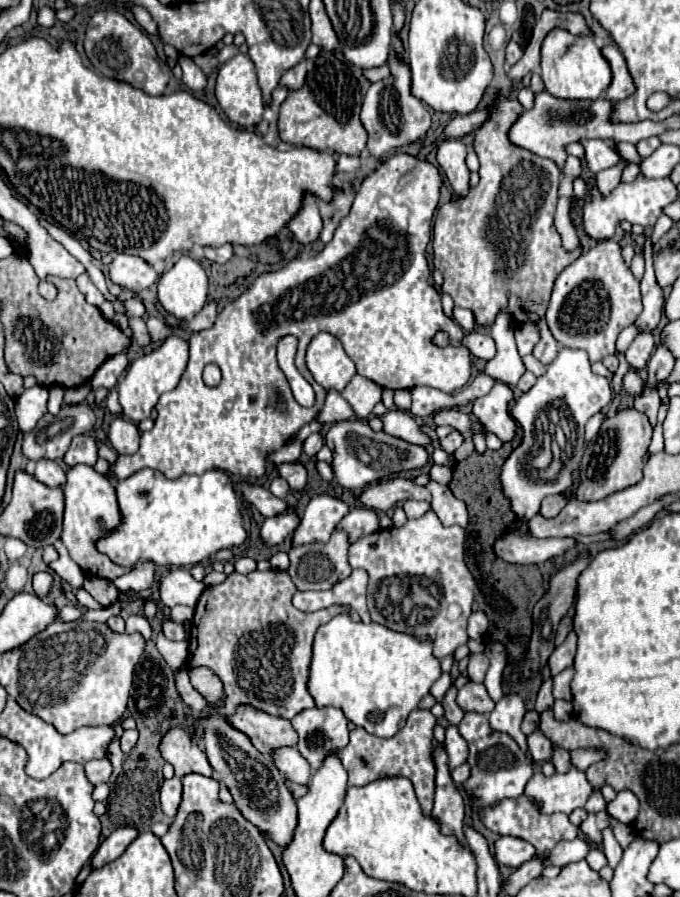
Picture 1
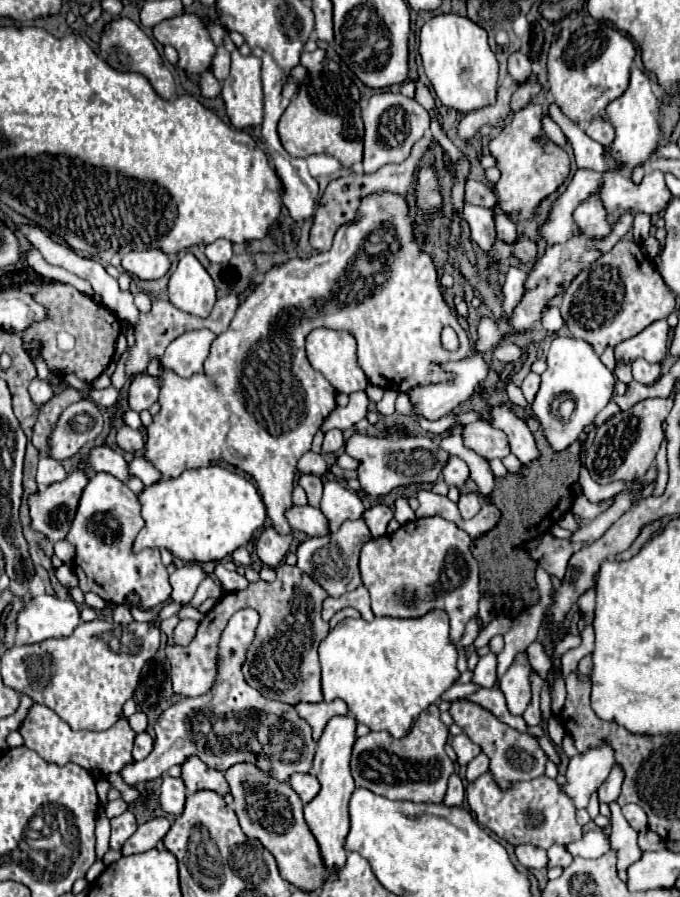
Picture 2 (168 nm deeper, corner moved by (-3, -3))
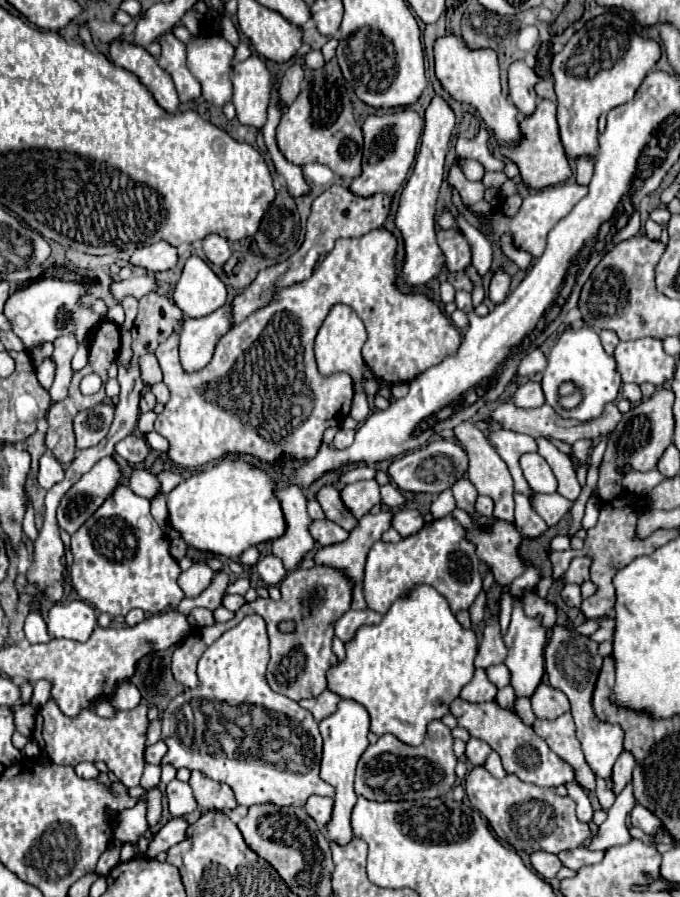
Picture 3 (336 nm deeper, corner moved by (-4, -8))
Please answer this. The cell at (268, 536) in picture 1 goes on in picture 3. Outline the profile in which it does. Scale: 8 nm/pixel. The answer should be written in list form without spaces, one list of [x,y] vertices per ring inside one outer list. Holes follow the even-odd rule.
[[[272,553],[270,555],[264,555],[258,563],[256,563],[256,569],[258,569],[258,575],[262,577],[262,581],[270,587],[270,585],[278,585],[284,577],[286,577],[286,569],[282,565],[282,561],[278,557],[274,557]]]

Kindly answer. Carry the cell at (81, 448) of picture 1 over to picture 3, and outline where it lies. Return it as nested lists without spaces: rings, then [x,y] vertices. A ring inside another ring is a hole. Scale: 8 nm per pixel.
[[[136,469],[130,477],[130,489],[146,499],[154,499],[160,493],[160,481],[154,473],[146,469]]]

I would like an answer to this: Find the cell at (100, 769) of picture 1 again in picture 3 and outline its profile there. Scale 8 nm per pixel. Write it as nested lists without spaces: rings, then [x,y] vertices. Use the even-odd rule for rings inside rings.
[[[248,615],[234,629],[226,631],[210,649],[206,649],[197,665],[199,686],[186,689],[170,701],[162,715],[164,741],[168,753],[162,763],[174,767],[198,769],[214,781],[230,785],[238,805],[266,805],[274,803],[280,807],[298,805],[304,807],[310,795],[334,797],[334,787],[320,779],[322,759],[322,737],[318,723],[310,717],[310,711],[302,709],[290,697],[274,693],[266,685],[266,665],[270,661],[266,623],[258,615]]]

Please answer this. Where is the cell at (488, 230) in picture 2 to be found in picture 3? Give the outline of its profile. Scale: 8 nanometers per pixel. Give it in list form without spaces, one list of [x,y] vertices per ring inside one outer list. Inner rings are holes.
[[[498,271],[492,275],[490,281],[490,299],[494,305],[502,303],[508,295],[508,287],[510,287],[510,275],[506,275],[504,271]]]

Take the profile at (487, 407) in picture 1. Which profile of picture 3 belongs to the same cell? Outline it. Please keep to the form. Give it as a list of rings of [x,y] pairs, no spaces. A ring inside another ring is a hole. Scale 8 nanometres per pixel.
[[[526,453],[526,455],[522,455],[520,465],[522,465],[524,477],[526,477],[528,485],[534,489],[534,493],[542,493],[542,495],[556,493],[556,487],[558,487],[556,477],[544,457],[540,457],[538,453]]]

